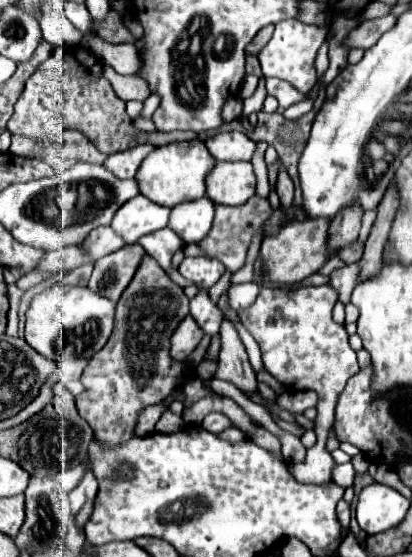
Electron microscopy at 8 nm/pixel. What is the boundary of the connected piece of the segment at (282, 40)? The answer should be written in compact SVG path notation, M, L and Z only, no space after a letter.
M281 20L275 24L273 38L269 44L259 52L259 62L263 68L263 76L275 76L285 82L289 82L293 88L297 88L301 94L307 94L315 82L317 82L317 70L315 70L315 58L317 50L323 46L327 40L329 30L323 26L313 26L313 24L303 24L299 20Z

